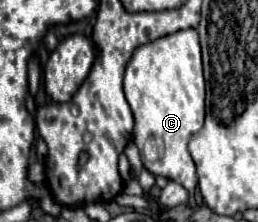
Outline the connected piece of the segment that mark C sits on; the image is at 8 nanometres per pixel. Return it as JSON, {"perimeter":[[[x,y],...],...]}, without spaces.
{"perimeter":[[[182,29],[146,45],[140,45],[124,73],[124,95],[134,115],[134,143],[140,149],[144,169],[148,169],[152,175],[162,175],[170,181],[176,181],[188,193],[192,193],[198,185],[198,177],[186,145],[192,133],[200,131],[204,125],[204,77],[196,29]]]}

